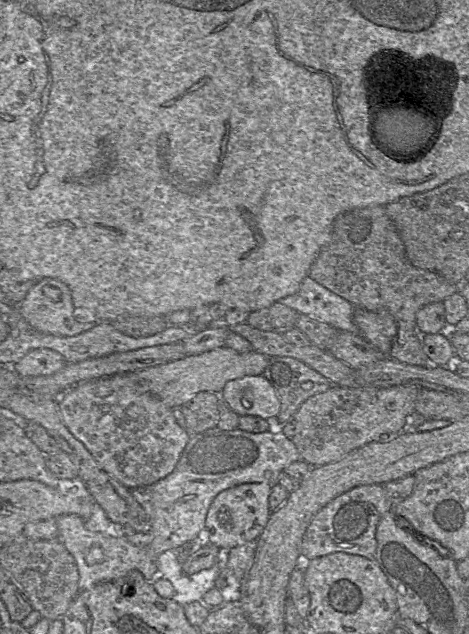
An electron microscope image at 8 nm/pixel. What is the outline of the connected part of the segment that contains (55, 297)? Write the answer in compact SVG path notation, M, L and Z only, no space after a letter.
M49 277L35 281L19 305L20 313L29 325L36 331L44 334L71 337L89 331L98 325L95 322L76 321L73 317L73 309L69 287L64 282Z

